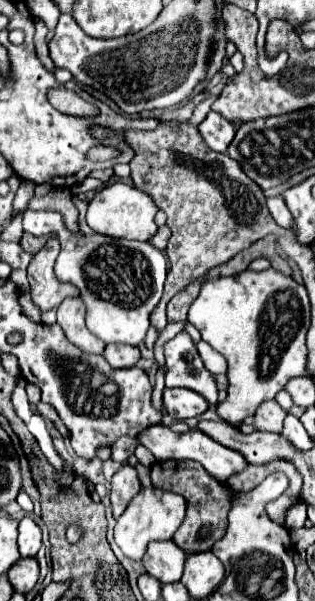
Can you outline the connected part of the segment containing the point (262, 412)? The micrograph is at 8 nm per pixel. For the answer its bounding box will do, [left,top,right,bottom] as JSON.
[254,400,286,432]

